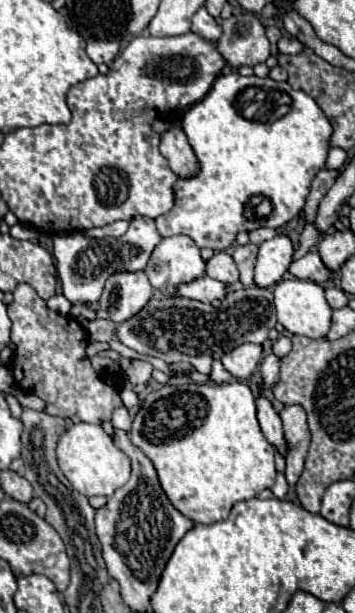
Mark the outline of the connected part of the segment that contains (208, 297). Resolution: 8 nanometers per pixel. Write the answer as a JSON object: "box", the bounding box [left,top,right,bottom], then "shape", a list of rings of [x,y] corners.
{"box":[177,276,227,304],"shape":[[[203,276],[203,278],[197,278],[197,280],[189,282],[189,284],[181,284],[177,288],[177,292],[179,292],[179,296],[211,304],[213,300],[223,300],[225,298],[227,284],[219,282],[219,280],[213,280],[209,276]]]}

